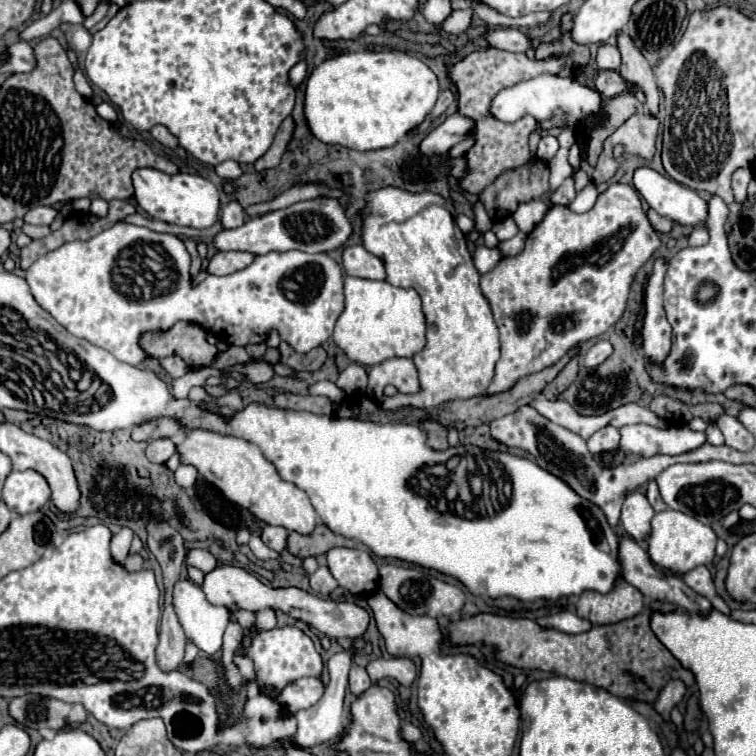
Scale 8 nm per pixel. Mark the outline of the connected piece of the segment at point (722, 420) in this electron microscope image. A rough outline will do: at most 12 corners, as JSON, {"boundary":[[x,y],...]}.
{"boundary":[[719,415],[715,425],[725,445],[751,451],[755,437],[737,417]]}

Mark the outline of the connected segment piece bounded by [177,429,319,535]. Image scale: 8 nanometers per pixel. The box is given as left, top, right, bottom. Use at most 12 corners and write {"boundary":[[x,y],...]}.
{"boundary":[[195,429],[177,451],[259,521],[311,535],[307,493],[253,443]]}

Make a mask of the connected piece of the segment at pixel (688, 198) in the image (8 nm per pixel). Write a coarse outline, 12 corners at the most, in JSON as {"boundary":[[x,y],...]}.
{"boundary":[[649,167],[633,181],[649,207],[683,227],[707,221],[707,201]]}

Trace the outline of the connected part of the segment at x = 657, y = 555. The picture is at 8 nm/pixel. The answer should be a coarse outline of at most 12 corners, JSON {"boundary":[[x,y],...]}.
{"boundary":[[681,511],[653,515],[647,553],[671,575],[715,557],[717,535]]}

